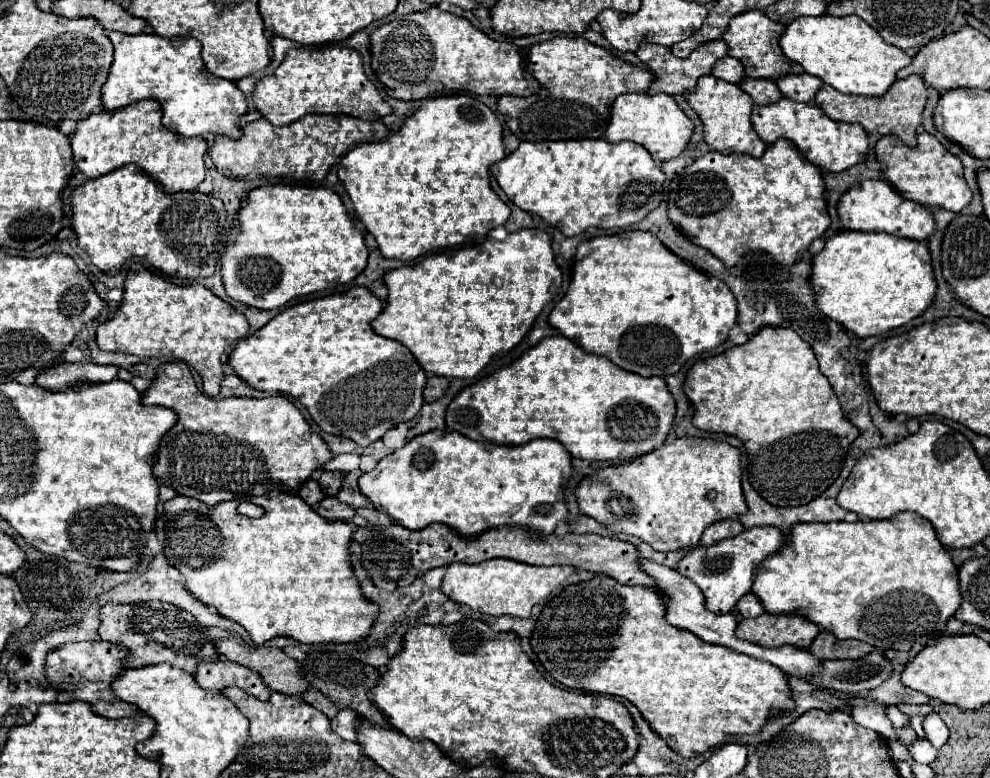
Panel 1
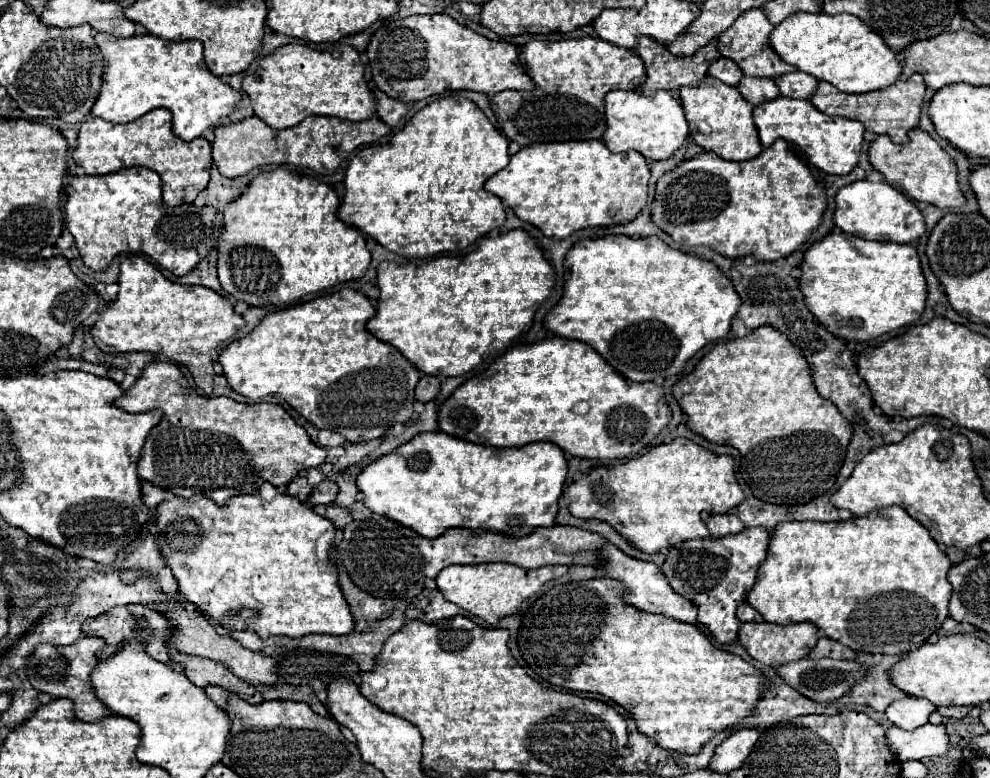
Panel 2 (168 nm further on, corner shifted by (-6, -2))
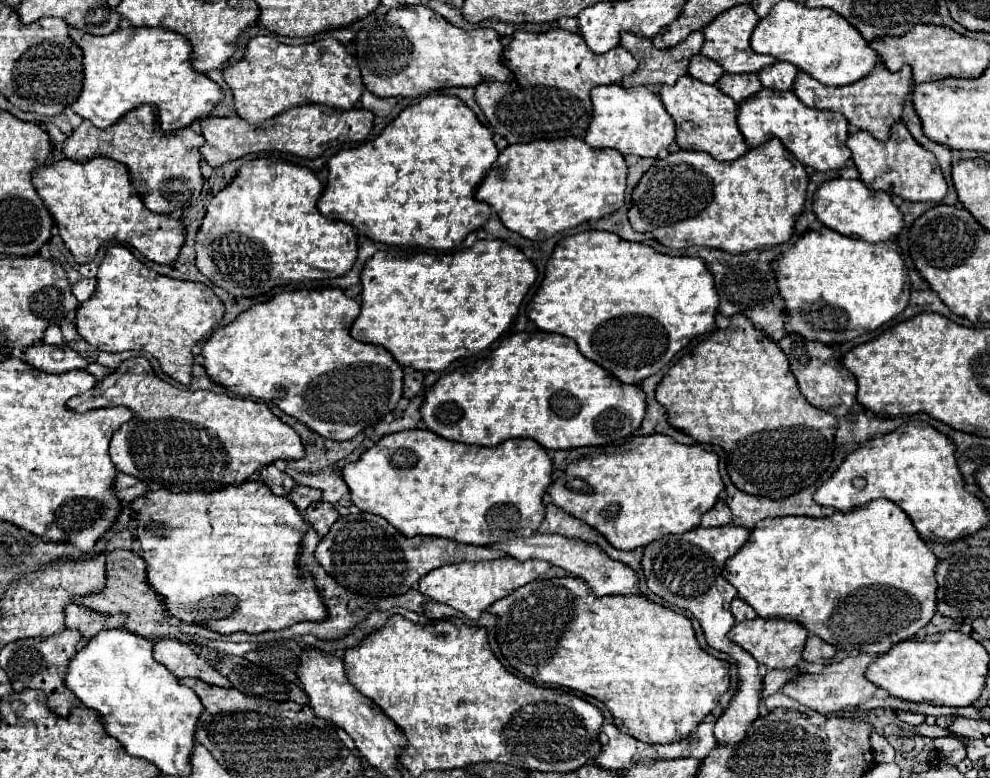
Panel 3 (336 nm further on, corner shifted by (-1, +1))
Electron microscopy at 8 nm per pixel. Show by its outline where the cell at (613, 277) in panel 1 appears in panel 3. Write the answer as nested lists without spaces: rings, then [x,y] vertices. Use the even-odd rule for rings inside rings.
[[[593,230],[557,242],[547,262],[545,278],[529,302],[529,318],[545,332],[573,338],[583,356],[609,370],[621,382],[641,384],[665,368],[689,340],[713,332],[717,328],[717,308],[719,294],[715,278],[701,258],[659,254],[651,246],[627,242],[611,232]]]

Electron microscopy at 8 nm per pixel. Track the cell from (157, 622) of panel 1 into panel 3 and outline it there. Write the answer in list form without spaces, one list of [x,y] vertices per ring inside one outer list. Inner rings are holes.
[[[69,604],[65,608],[65,612],[67,612],[67,620],[65,620],[67,628],[69,630],[79,630],[81,636],[87,638],[87,640],[101,630],[121,628],[121,626],[125,626],[125,620],[127,620],[127,614],[107,616],[107,614],[95,612],[87,606],[81,606],[81,604]]]

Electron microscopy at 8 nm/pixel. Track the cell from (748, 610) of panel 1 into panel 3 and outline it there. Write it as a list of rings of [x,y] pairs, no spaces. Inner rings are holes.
[[[735,598],[735,600],[731,602],[731,612],[733,612],[733,616],[735,616],[735,620],[737,620],[737,622],[757,618],[755,610],[753,610],[753,608],[751,608],[747,602],[743,602],[741,598]]]

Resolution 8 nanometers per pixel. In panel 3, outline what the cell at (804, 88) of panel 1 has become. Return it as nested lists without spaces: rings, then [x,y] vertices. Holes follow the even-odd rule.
[[[775,62],[773,66],[767,66],[759,72],[759,80],[765,88],[771,90],[793,90],[793,84],[797,80],[799,70],[787,62]]]

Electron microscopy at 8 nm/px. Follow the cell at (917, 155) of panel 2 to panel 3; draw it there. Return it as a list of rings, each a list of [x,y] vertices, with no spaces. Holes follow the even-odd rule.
[[[895,122],[891,126],[891,136],[887,142],[875,140],[869,132],[851,134],[847,140],[849,150],[853,152],[855,166],[859,170],[859,178],[871,190],[883,190],[901,196],[903,200],[911,202],[935,202],[939,204],[947,194],[947,180],[943,172],[927,148],[923,148],[907,130],[903,122]]]

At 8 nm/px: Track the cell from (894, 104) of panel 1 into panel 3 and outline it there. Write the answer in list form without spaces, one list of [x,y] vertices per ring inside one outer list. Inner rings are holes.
[[[879,62],[875,66],[875,70],[865,76],[863,80],[849,84],[849,86],[825,86],[819,80],[811,78],[805,72],[799,72],[797,80],[795,80],[795,96],[817,110],[831,110],[831,112],[839,112],[843,114],[849,124],[857,126],[859,130],[869,132],[871,136],[875,136],[877,140],[889,140],[889,132],[891,132],[891,124],[895,124],[897,120],[901,120],[901,112],[903,112],[903,104],[907,102],[909,94],[911,94],[911,86],[913,86],[913,74],[909,66],[903,66],[899,72],[889,72],[885,68],[883,62]]]

